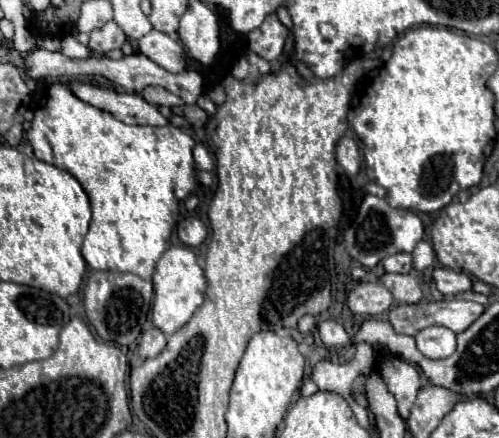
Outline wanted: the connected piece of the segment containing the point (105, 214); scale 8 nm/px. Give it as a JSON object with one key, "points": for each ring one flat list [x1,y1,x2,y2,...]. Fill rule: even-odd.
{"points":[[64,83,51,85,45,92,41,106,34,111,26,138,37,159,72,173,90,199,92,221,82,243,82,257,92,269,134,273,152,283,154,265,166,249,168,237,178,219,180,201,196,187,196,169,192,159,192,147,196,145,194,139,174,125,124,125,110,113,80,101]]}

